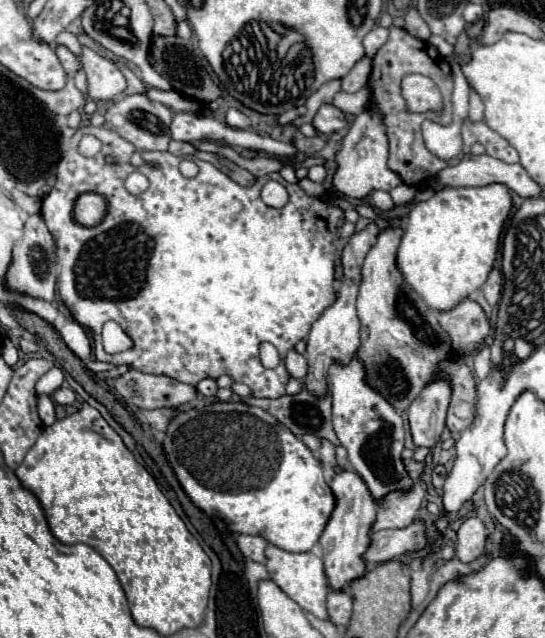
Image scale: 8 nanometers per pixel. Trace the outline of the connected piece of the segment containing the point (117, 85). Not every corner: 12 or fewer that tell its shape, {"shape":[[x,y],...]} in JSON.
{"shape":[[82,45],[92,99],[114,99],[126,79],[112,61]]}

